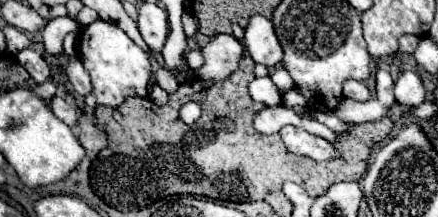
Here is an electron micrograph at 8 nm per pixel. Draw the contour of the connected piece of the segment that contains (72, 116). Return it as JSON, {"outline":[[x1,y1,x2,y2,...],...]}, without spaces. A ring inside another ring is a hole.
{"outline":[[54,97,52,103,50,103,50,107,52,107,52,111,54,111,54,115,56,115,58,119,62,119,64,123,68,123,70,127,76,125,78,113,76,113,76,109,74,109,70,103,66,103,66,101,60,99,60,97]]}

